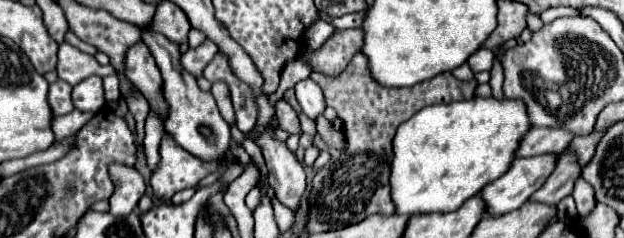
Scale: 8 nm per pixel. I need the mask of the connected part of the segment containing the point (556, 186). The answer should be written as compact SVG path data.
M562 153L558 157L556 169L548 177L548 181L544 181L544 185L530 197L530 201L544 203L544 205L558 205L562 201L562 197L572 193L574 181L580 175L580 171L582 169L578 167L576 157L570 153Z

